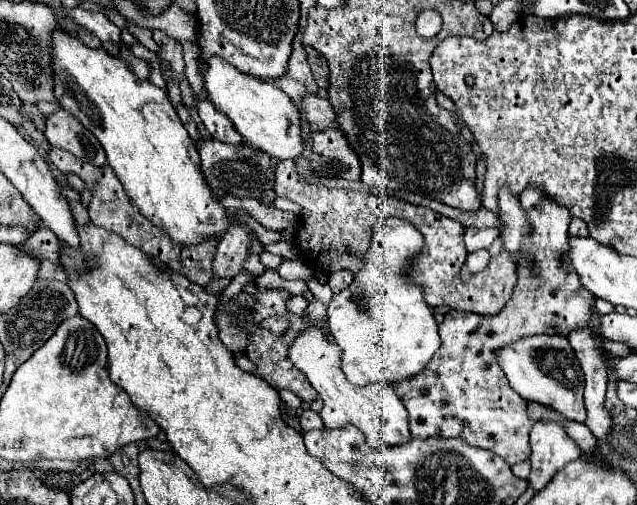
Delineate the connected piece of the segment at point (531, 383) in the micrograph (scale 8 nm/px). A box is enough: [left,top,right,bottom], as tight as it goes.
[496,334,586,422]

